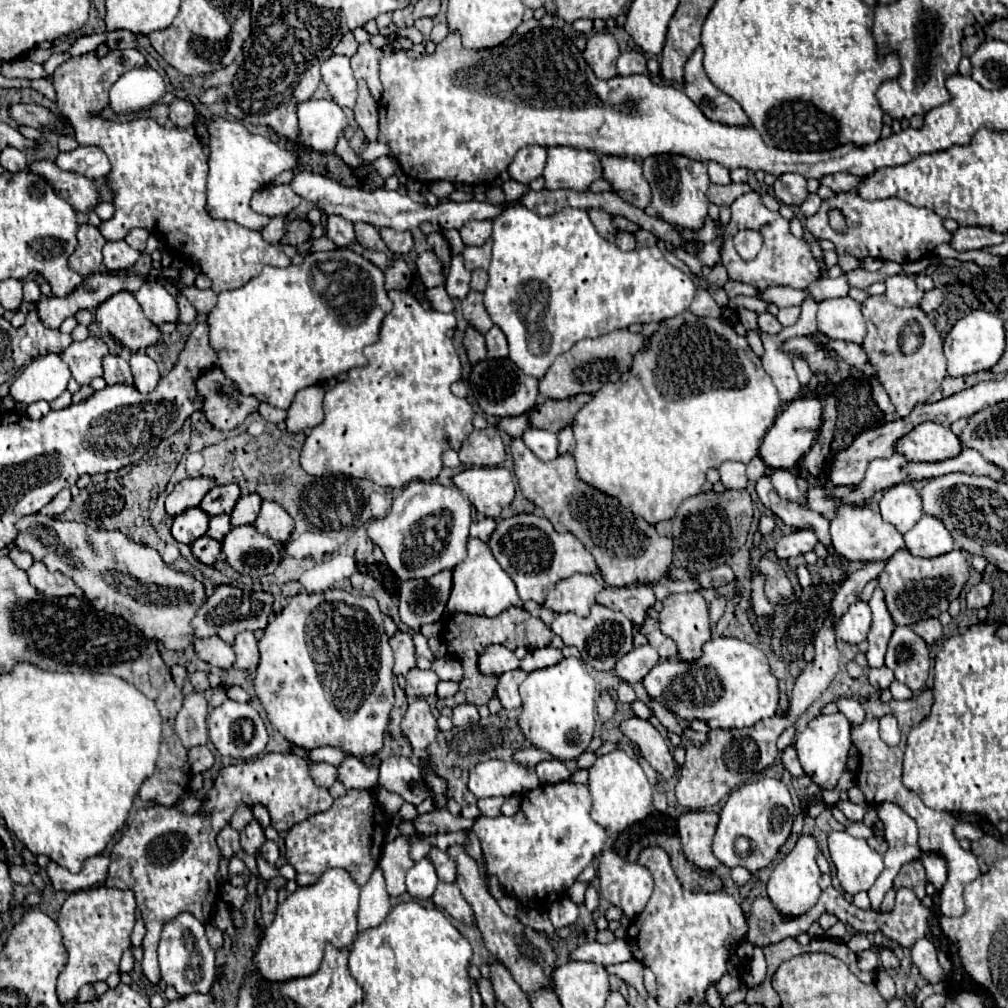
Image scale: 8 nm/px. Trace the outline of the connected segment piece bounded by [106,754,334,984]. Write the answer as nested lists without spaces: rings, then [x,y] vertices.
[[[268,754],[264,758],[226,766],[214,780],[214,786],[204,800],[202,814],[188,816],[174,806],[166,808],[158,804],[138,810],[120,842],[112,848],[106,886],[132,890],[136,896],[148,930],[142,942],[142,972],[152,984],[160,982],[156,948],[164,924],[180,912],[194,914],[202,924],[210,922],[212,904],[220,899],[220,885],[216,880],[220,850],[214,838],[242,802],[250,806],[264,804],[272,816],[272,826],[278,832],[284,832],[314,814],[326,812],[334,800],[326,788],[314,786],[308,776],[308,760],[296,754]]]

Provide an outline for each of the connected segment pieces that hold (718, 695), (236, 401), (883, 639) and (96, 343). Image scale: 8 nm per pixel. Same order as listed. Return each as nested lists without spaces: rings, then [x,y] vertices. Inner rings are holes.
[[[732,636],[708,640],[702,646],[702,656],[694,662],[680,658],[658,662],[642,684],[652,700],[658,700],[682,722],[702,720],[712,730],[754,726],[764,718],[772,718],[780,700],[780,686],[766,654],[758,646]]]
[[[212,368],[200,378],[200,382],[196,382],[196,388],[204,398],[202,410],[208,422],[218,430],[232,430],[246,420],[254,402],[252,396],[234,394],[236,388],[232,388],[220,374],[218,368]]]
[[[876,588],[874,596],[868,604],[870,604],[870,610],[872,610],[872,628],[870,628],[870,634],[868,634],[870,648],[866,652],[866,658],[868,658],[870,668],[880,668],[880,666],[884,666],[886,646],[888,646],[888,640],[890,640],[892,630],[896,626],[894,626],[890,614],[888,614],[888,608],[884,606],[884,594],[882,594],[880,588]]]
[[[88,336],[82,342],[74,342],[68,350],[62,352],[62,358],[68,362],[72,376],[78,384],[90,384],[94,378],[102,378],[102,358],[110,354],[108,344],[98,336]]]

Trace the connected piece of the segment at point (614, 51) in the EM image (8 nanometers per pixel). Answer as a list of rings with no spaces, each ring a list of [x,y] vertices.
[[[600,32],[588,38],[584,58],[588,66],[594,70],[598,78],[614,78],[616,76],[616,58],[620,50],[616,38],[610,32]]]

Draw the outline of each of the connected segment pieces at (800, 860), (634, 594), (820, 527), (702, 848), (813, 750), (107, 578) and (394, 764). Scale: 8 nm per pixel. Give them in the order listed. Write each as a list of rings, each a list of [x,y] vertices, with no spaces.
[[[802,834],[794,846],[794,850],[790,854],[786,854],[776,866],[774,870],[770,872],[770,878],[768,878],[768,886],[766,886],[766,892],[768,892],[768,898],[770,902],[774,904],[776,912],[782,916],[782,918],[796,918],[796,916],[802,916],[806,914],[820,898],[820,886],[818,886],[818,878],[820,878],[820,870],[816,866],[816,852],[818,852],[818,846],[816,846],[816,840],[808,834]]]
[[[606,586],[602,592],[596,594],[596,602],[622,612],[632,624],[642,624],[646,618],[646,610],[656,602],[652,588],[648,586],[628,586],[628,588],[610,588]]]
[[[762,476],[756,484],[756,492],[758,492],[758,498],[760,502],[772,510],[786,526],[790,528],[810,528],[816,532],[818,540],[826,546],[830,544],[830,532],[828,532],[828,520],[824,516],[820,516],[818,512],[810,510],[810,508],[804,508],[796,502],[790,502],[782,496],[778,496],[778,492],[774,490],[770,478],[768,476]]]
[[[688,812],[678,820],[678,836],[682,840],[684,856],[702,870],[716,870],[718,858],[712,854],[708,838],[714,836],[718,814],[714,812]]]
[[[830,714],[830,716],[818,716],[808,722],[806,730],[796,740],[796,752],[798,760],[804,768],[804,772],[810,776],[812,782],[816,782],[824,790],[834,790],[838,778],[842,776],[846,768],[846,754],[850,750],[850,724],[844,718],[844,714]]]
[[[32,514],[20,520],[20,534],[16,536],[16,548],[30,552],[34,560],[44,562],[46,568],[52,572],[58,570],[62,574],[68,574],[84,590],[88,602],[94,608],[122,616],[124,620],[140,628],[148,638],[162,642],[166,650],[184,650],[192,644],[190,642],[194,640],[192,618],[206,600],[206,586],[194,576],[168,566],[156,548],[136,542],[120,530],[112,530],[112,532],[94,530],[82,522],[66,522],[66,520],[62,522],[58,518],[50,518],[42,514]]]
[[[390,756],[380,762],[380,780],[378,784],[388,792],[400,794],[406,802],[418,806],[430,796],[430,790],[424,782],[420,766],[412,764],[404,756]]]

